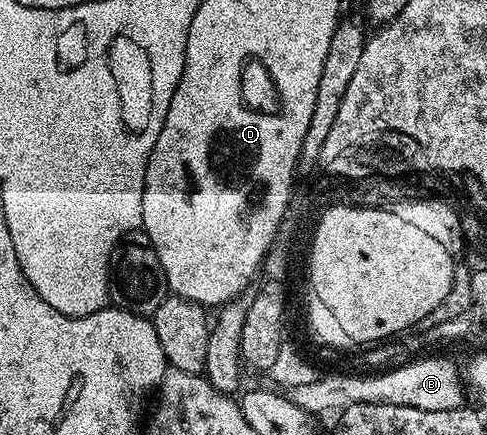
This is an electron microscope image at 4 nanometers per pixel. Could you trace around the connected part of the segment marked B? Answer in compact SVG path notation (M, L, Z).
M421 357L418 361L409 361L406 365L397 365L386 373L372 371L364 376L355 374L340 375L332 380L323 375L315 383L288 390L287 397L292 404L303 407L303 411L314 415L340 411L355 407L359 403L387 403L403 407L419 407L419 411L451 411L466 404L463 377L445 357Z

